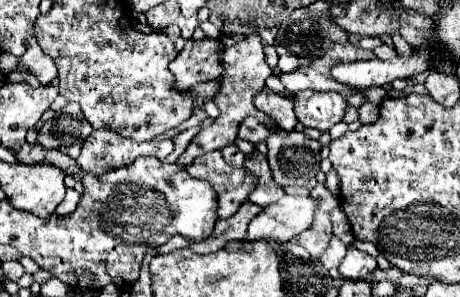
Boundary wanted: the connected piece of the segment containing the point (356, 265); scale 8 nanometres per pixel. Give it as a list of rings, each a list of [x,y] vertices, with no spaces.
[[[348,246],[348,254],[344,262],[340,264],[340,274],[350,280],[366,280],[366,276],[376,268],[376,258],[372,258],[366,252],[356,250],[354,246]]]

